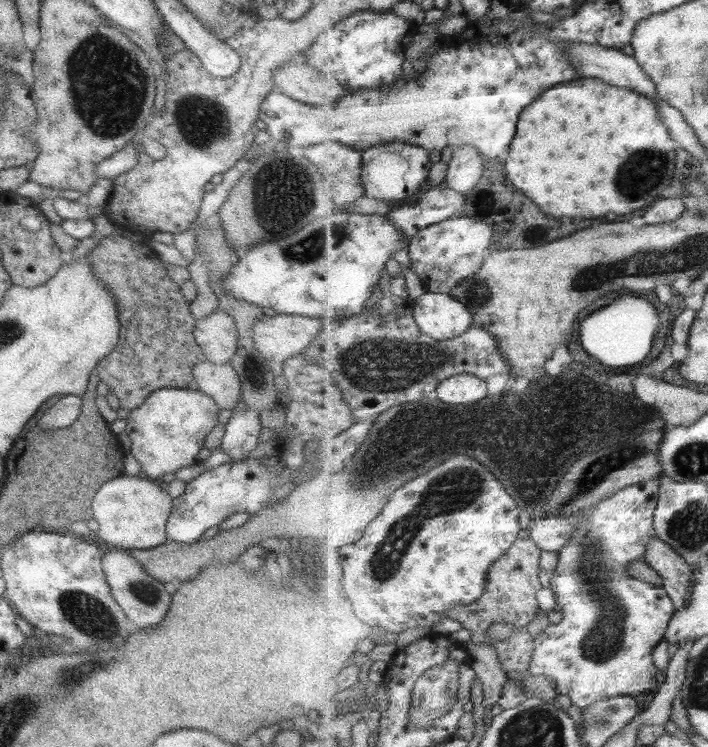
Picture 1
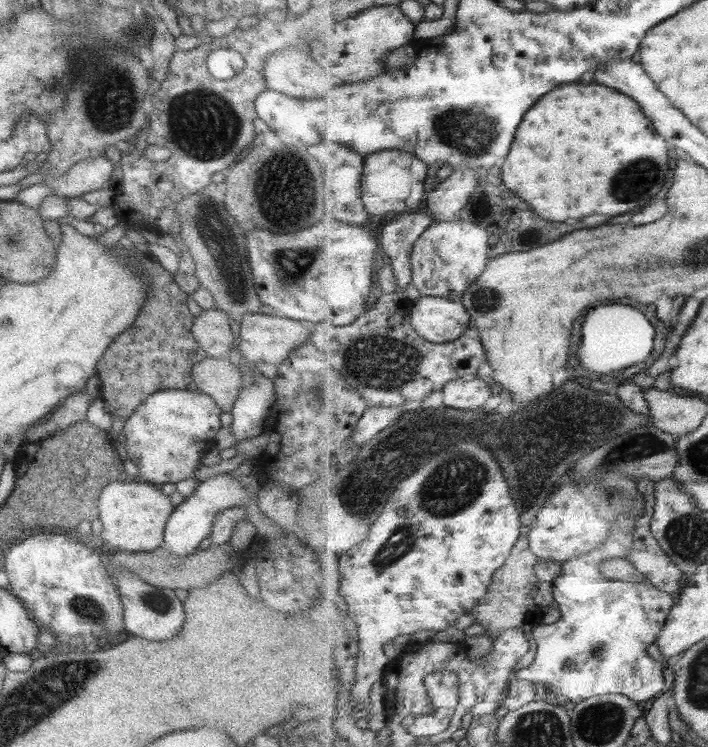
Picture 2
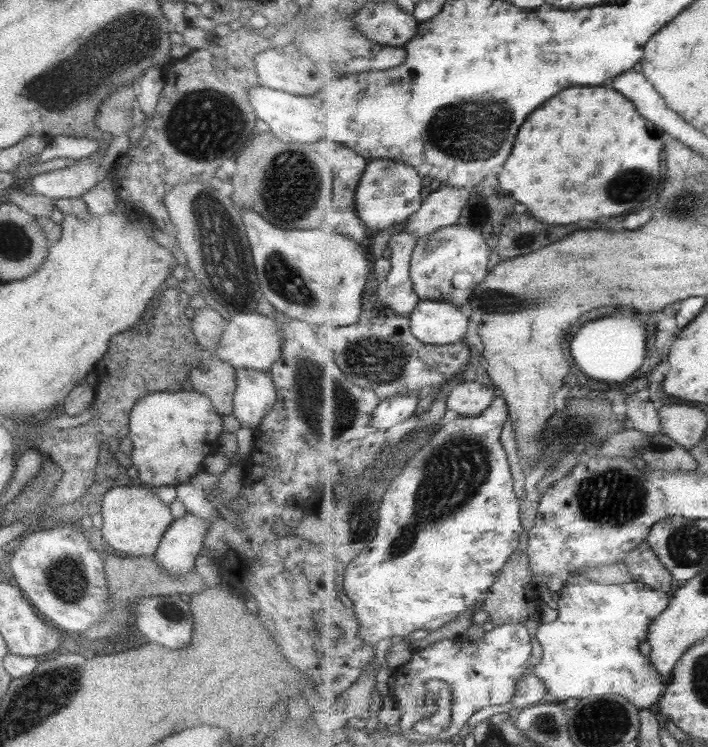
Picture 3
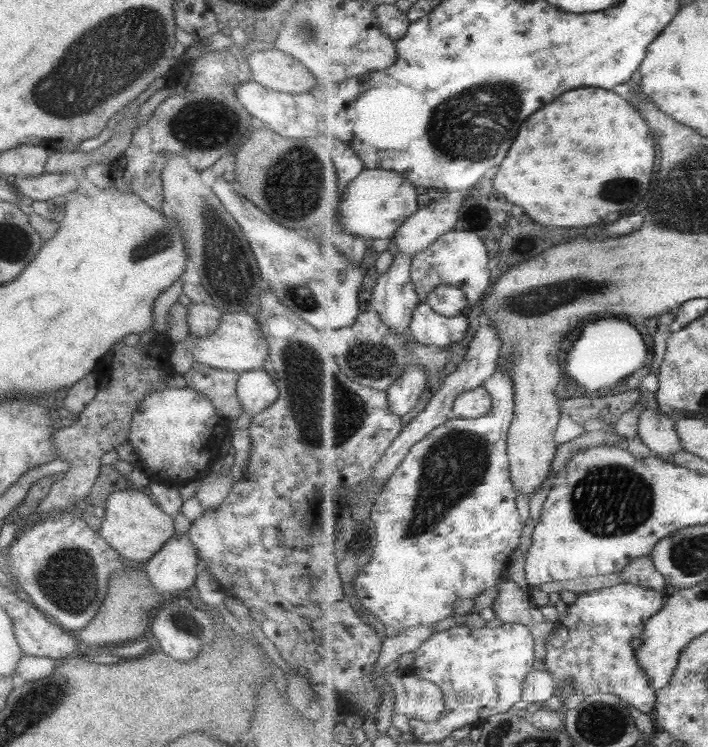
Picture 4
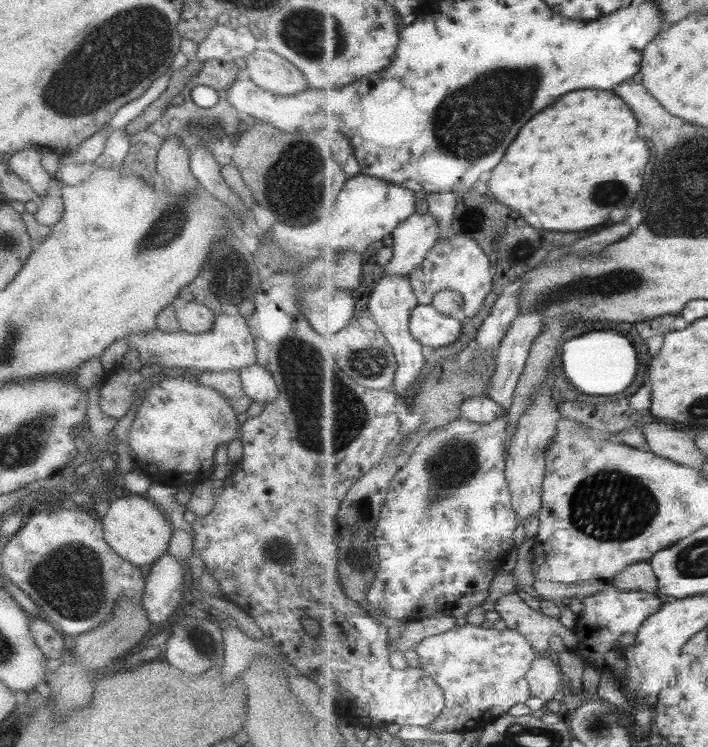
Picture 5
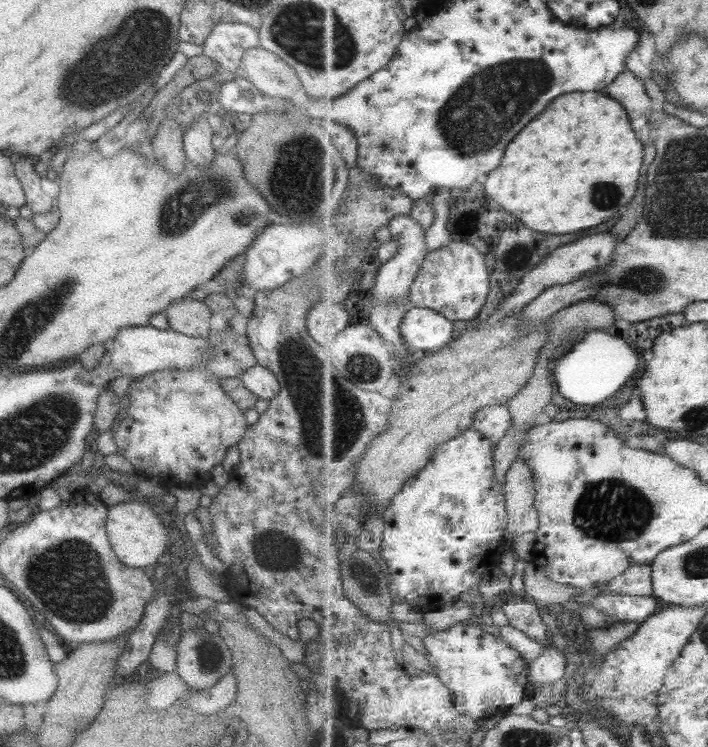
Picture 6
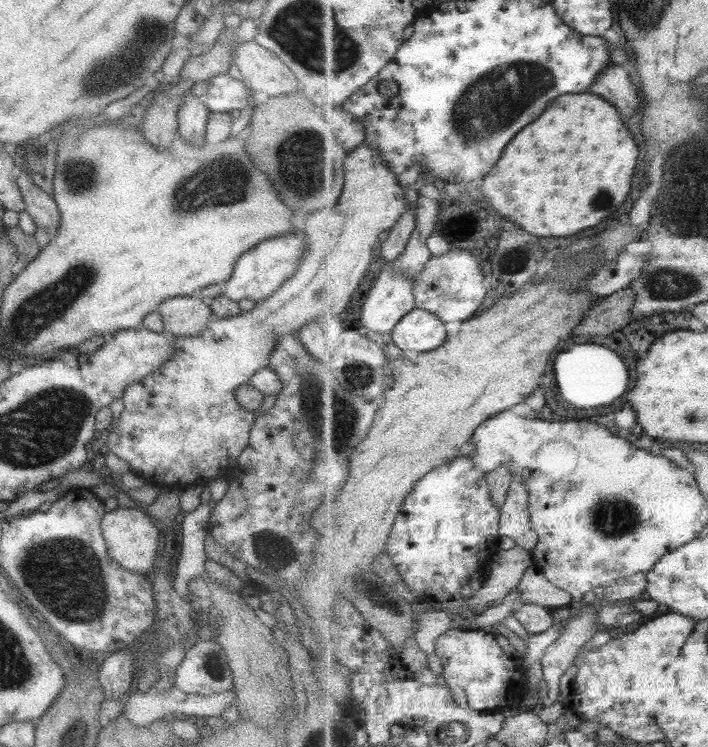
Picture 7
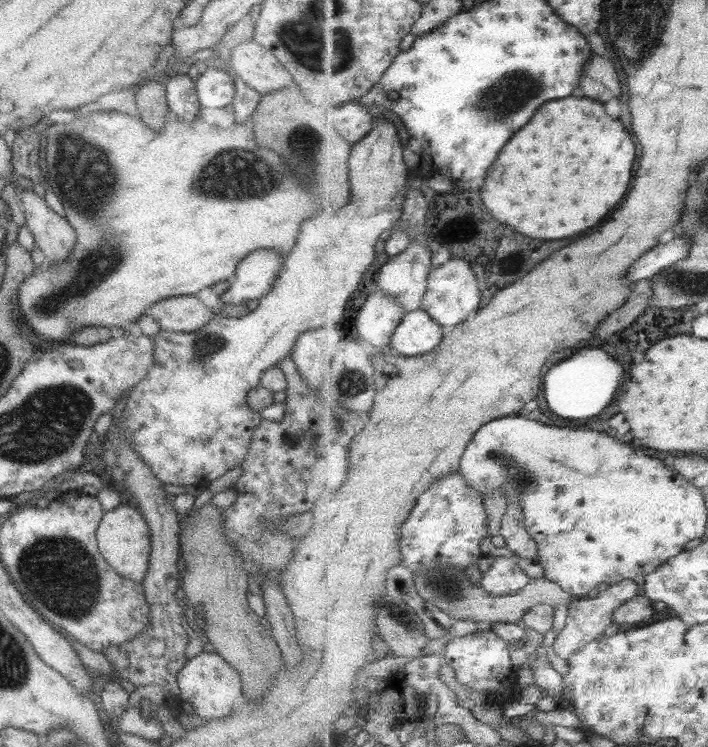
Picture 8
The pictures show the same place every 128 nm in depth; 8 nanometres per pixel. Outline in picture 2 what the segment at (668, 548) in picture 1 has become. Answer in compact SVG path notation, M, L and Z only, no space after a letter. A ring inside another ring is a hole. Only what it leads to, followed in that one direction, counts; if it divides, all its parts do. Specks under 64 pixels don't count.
M647 516L639 518L634 547L626 558L648 578L649 582L663 592L671 593L675 598L682 592L681 584L686 576L663 550L662 544L653 537Z

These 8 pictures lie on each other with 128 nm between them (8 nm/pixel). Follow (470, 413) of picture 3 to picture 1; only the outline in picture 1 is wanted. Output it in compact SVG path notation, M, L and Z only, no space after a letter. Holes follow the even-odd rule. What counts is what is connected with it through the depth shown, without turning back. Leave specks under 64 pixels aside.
M463 373L443 381L434 396L449 404L471 404L487 396L487 382L474 374Z

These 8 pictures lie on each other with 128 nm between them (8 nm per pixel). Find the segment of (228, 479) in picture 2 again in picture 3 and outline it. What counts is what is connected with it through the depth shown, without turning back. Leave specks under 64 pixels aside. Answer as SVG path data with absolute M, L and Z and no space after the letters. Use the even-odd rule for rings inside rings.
M185 513L165 529L153 558L168 575L184 575L193 568L195 556L205 550L204 536L208 522Z

